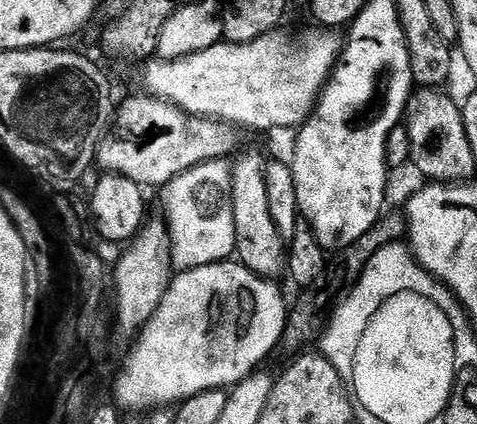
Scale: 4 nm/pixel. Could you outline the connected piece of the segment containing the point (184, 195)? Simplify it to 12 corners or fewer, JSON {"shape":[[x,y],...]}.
{"shape":[[201,162],[161,191],[170,265],[235,253],[232,166]]}

